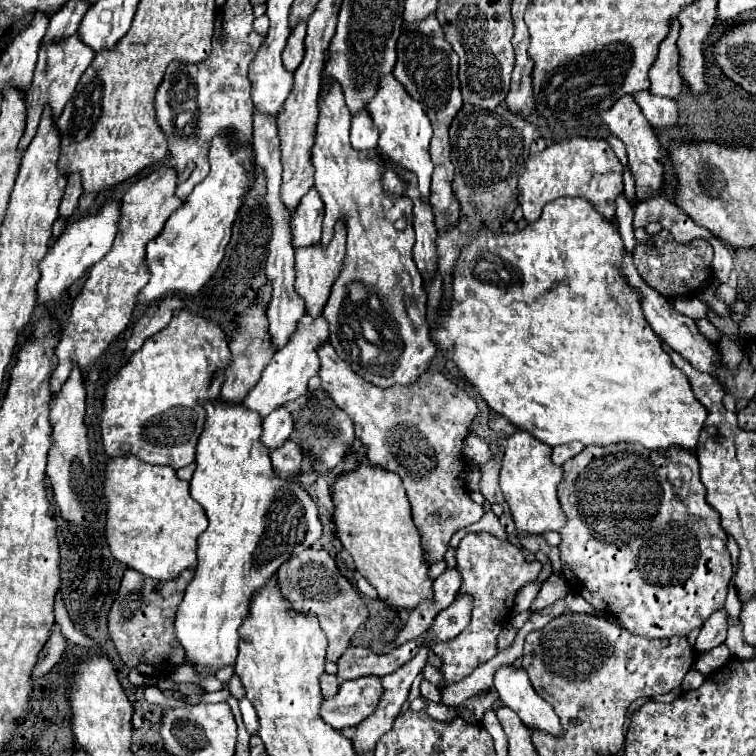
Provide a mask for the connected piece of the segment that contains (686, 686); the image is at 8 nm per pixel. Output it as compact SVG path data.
M690 669L690 673L686 673L684 681L682 681L682 689L690 691L690 689L698 689L702 685L702 681L706 681L706 675L702 675L696 669Z

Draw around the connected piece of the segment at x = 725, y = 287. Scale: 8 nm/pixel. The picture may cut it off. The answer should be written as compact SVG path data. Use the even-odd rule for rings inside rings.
M720 283L718 287L716 287L716 297L718 299L722 299L724 303L728 303L728 305L736 305L736 289L732 289L728 283Z

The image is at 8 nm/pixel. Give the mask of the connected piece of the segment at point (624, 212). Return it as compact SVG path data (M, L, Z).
M624 193L620 194L616 199L616 215L624 246L628 252L633 252L637 245L637 240L634 236L634 230L632 227L634 211Z

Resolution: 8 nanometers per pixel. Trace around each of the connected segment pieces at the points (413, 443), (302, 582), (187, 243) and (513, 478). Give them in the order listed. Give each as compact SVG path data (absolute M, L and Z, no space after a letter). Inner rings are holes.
M324 341L318 347L318 357L320 357L320 383L322 387L332 395L336 405L344 409L356 427L356 437L362 441L362 445L368 449L366 459L368 461L378 461L378 465L390 473L400 475L402 485L406 489L406 495L412 505L412 515L414 523L422 535L422 547L426 551L426 559L430 563L436 563L444 559L444 553L448 551L448 543L452 535L472 523L476 523L482 515L484 509L482 505L474 503L466 491L464 475L466 475L466 461L462 455L462 445L468 435L468 427L476 417L476 401L466 395L466 391L450 381L446 375L438 371L428 371L424 373L412 387L390 387L382 389L376 385L370 385L362 377L358 377L346 361L342 361L334 347Z
M306 549L298 553L296 557L288 559L280 569L278 569L278 587L280 593L286 601L290 601L292 609L298 613L306 615L316 615L320 621L320 627L324 629L328 637L328 661L338 661L344 651L350 647L352 635L358 631L358 627L366 621L368 617L368 607L362 601L360 593L350 585L350 581L340 573L336 559L320 549Z
M222 135L212 139L208 177L194 187L186 203L182 203L182 207L166 221L162 233L148 243L146 267L150 271L150 281L138 293L136 303L148 305L152 301L172 295L186 299L196 297L216 273L232 235L232 223L242 205L246 175L252 167L250 145L232 153L228 151L226 141L228 139Z
M518 431L506 441L506 451L500 469L500 489L512 511L518 533L560 531L566 525L566 515L562 513L558 501L558 485L562 481L562 467L550 461L552 447L536 441L530 433Z

